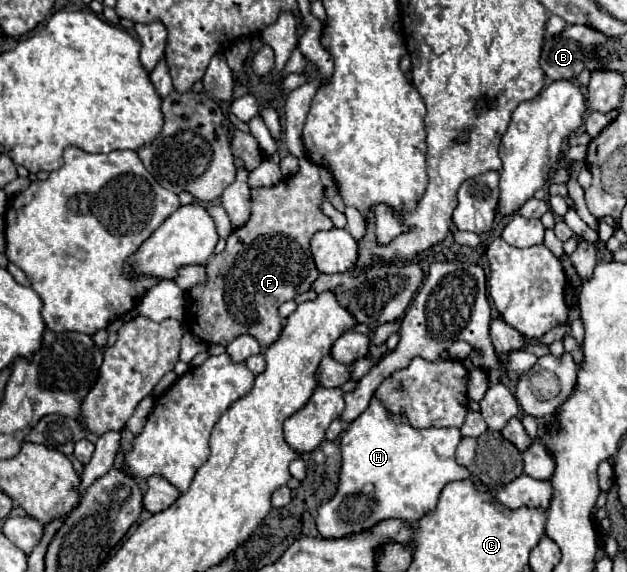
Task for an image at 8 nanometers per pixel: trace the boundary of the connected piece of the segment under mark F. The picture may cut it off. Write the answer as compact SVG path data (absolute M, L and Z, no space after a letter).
M301 162L299 172L282 180L269 188L253 188L251 190L251 218L245 226L233 230L227 240L227 248L223 254L217 254L207 260L207 276L209 280L201 286L191 288L191 312L187 316L187 328L199 336L207 344L227 346L237 336L253 336L259 340L261 350L269 348L277 336L281 334L281 318L279 306L287 300L293 300L297 294L311 290L313 280L317 280L319 272L315 268L313 256L309 252L309 240L315 232L331 230L331 220L319 210L323 200L321 196L323 184L319 180L319 168L313 162Z

